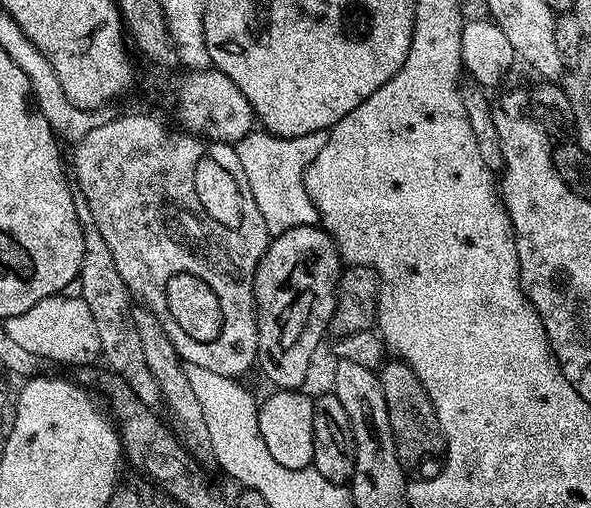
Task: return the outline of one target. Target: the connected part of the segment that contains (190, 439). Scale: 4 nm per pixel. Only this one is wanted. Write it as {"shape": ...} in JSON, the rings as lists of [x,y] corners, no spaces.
{"shape":[[[141,304],[133,307],[131,316],[143,341],[144,361],[148,364],[148,371],[155,377],[156,384],[159,385],[162,393],[161,405],[170,413],[169,429],[174,438],[195,459],[207,457],[210,454],[210,437],[208,424],[204,424],[204,408],[200,408],[200,400],[196,400],[196,392],[188,385],[182,368],[183,361],[179,358],[172,340],[168,340],[168,332],[164,332],[160,320],[156,320],[154,313]]]}

